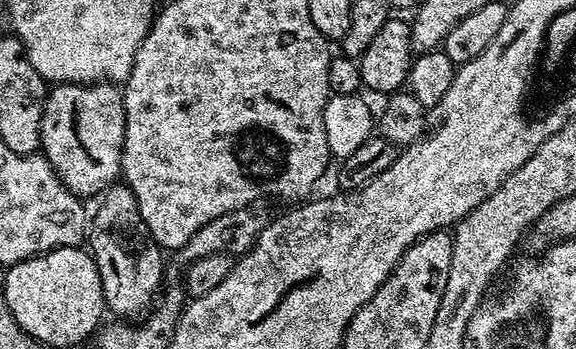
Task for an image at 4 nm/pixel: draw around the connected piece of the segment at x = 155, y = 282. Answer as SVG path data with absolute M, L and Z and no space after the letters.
M113 183L101 193L96 204L97 209L94 210L93 216L91 212L91 231L87 236L87 244L89 240L88 247L99 270L106 309L110 313L114 312L117 315L114 317L117 318L144 317L154 307L163 288L163 249L155 242L151 230L147 230L147 222L143 222L139 206L135 202L135 194L128 184Z

